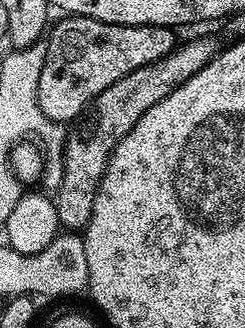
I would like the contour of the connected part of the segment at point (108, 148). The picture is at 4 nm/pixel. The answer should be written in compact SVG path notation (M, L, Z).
M194 37L191 41L179 44L173 52L164 55L164 59L156 59L156 63L148 63L132 75L118 79L112 87L100 91L90 108L82 114L80 120L69 130L65 138L60 160L62 160L62 178L58 181L58 194L53 194L56 215L59 216L61 228L66 231L85 230L92 219L92 207L96 204L96 195L100 183L104 179L104 171L110 162L112 151L136 127L140 115L148 111L148 107L156 107L176 87L188 83L196 71L208 67L212 59L220 51L220 44L214 37Z

